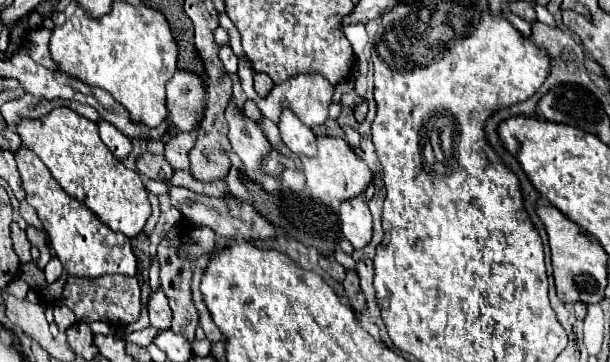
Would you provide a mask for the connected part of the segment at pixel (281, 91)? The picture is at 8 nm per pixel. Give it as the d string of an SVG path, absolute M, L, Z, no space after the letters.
M241 57L241 59L239 59L239 71L237 71L237 75L239 75L239 79L241 79L241 87L243 87L243 91L247 93L247 97L257 103L257 107L259 107L261 113L263 113L263 117L267 117L267 119L271 119L271 121L277 123L279 113L281 113L285 107L293 109L295 115L297 115L305 125L309 125L309 127L321 125L321 123L325 123L325 119L329 117L329 105L333 103L333 91L335 91L335 87L333 87L325 77L313 75L313 73L297 75L297 77L293 77L293 79L287 79L287 81L275 85L273 91L269 93L269 97L261 99L261 97L253 91L253 73L255 73L255 71L249 59L247 59L247 57Z

